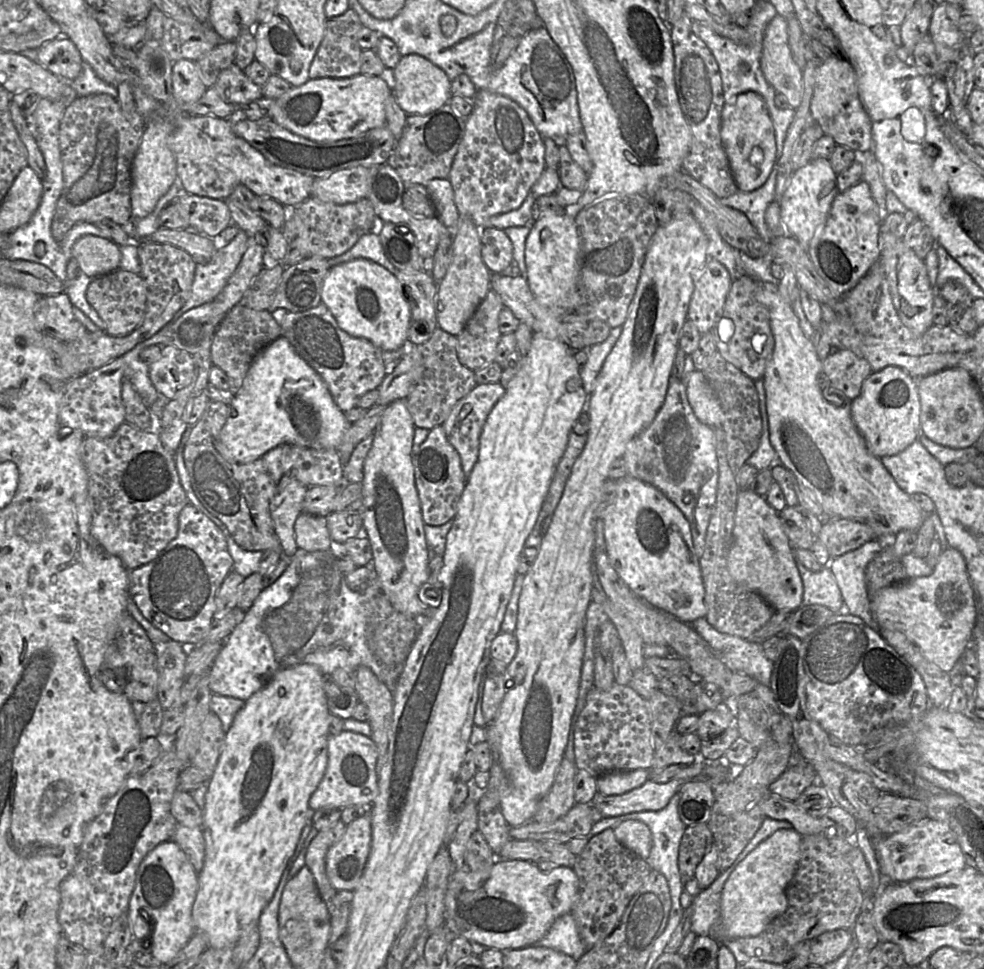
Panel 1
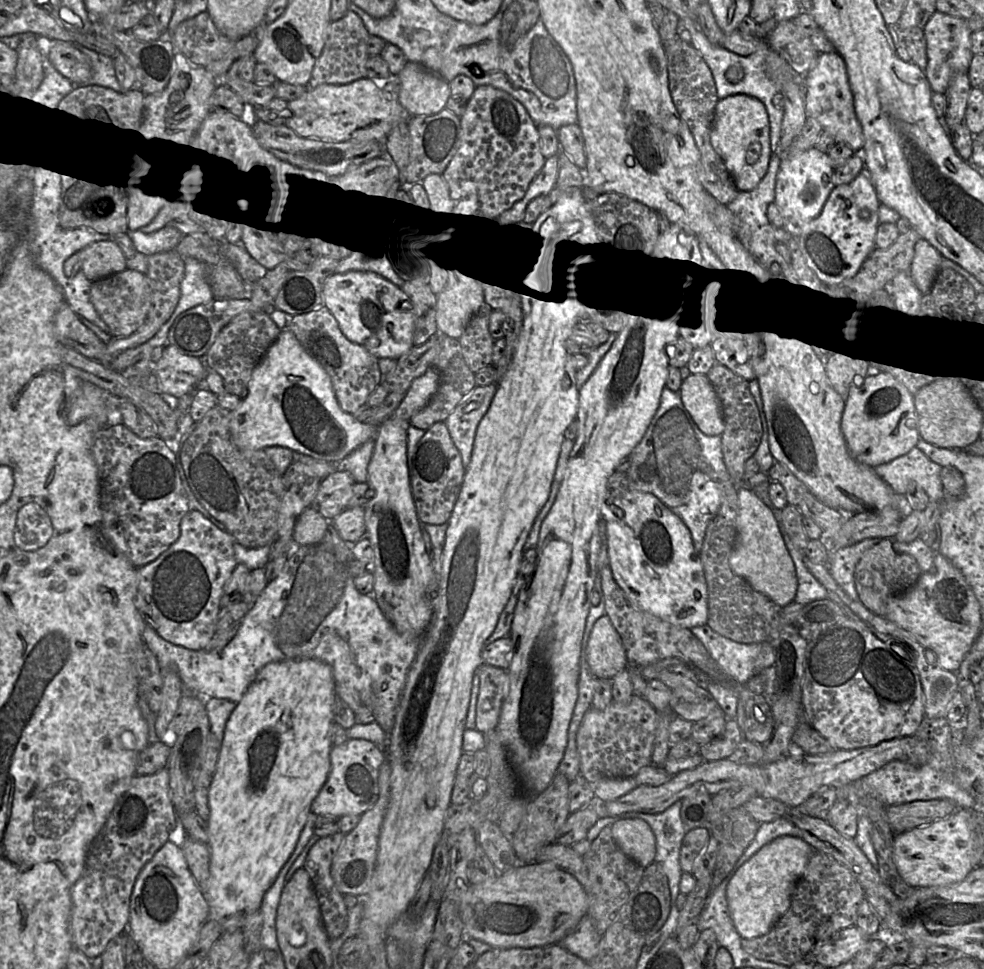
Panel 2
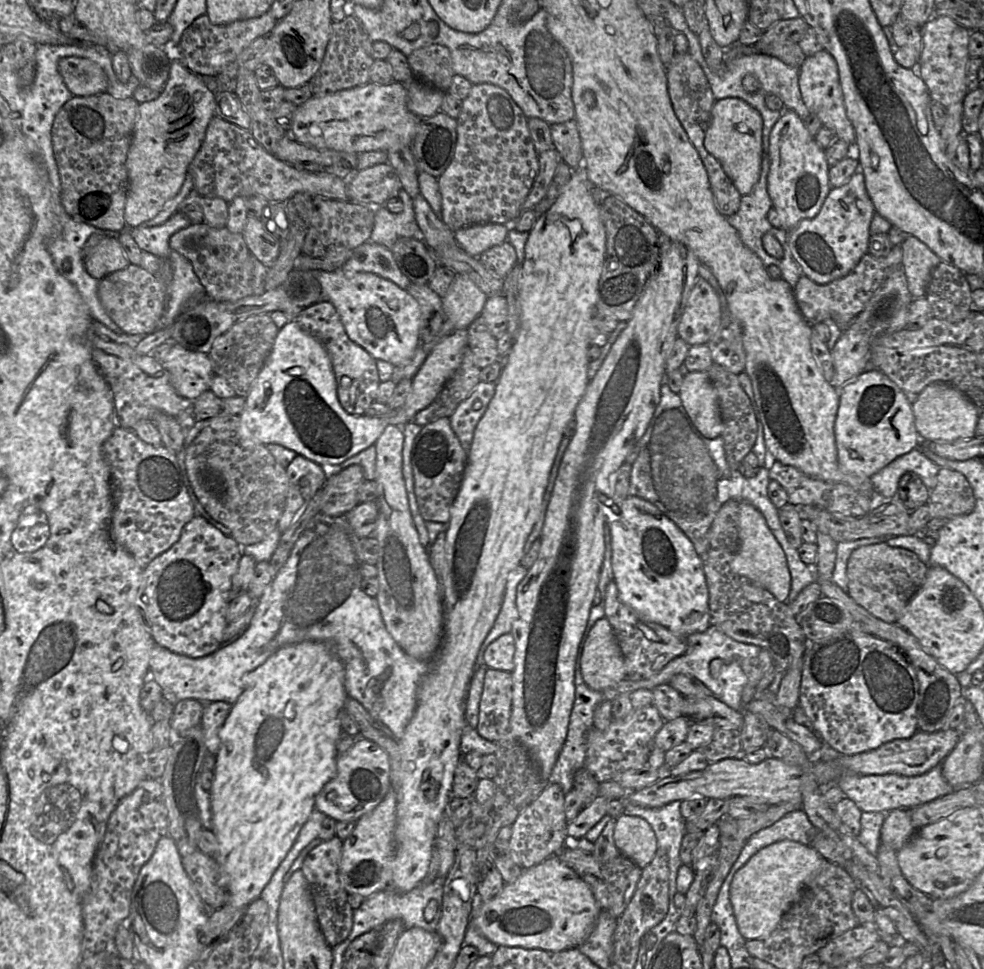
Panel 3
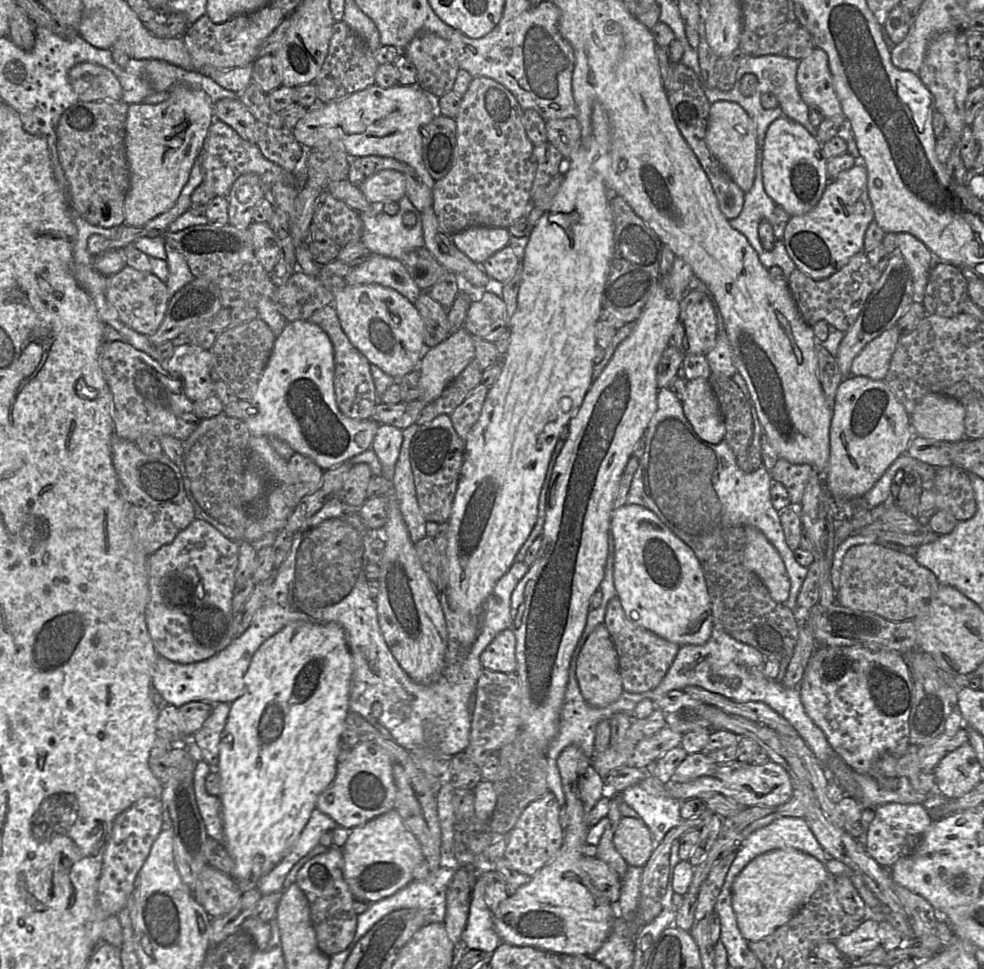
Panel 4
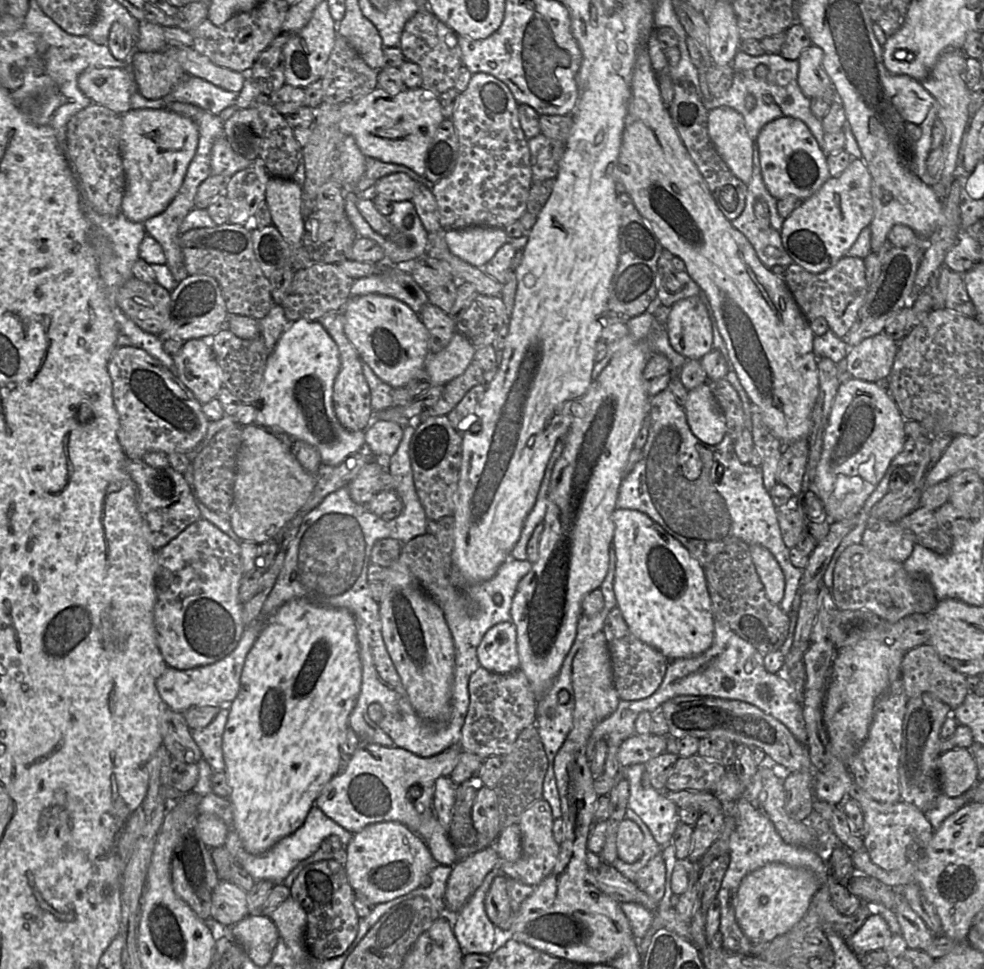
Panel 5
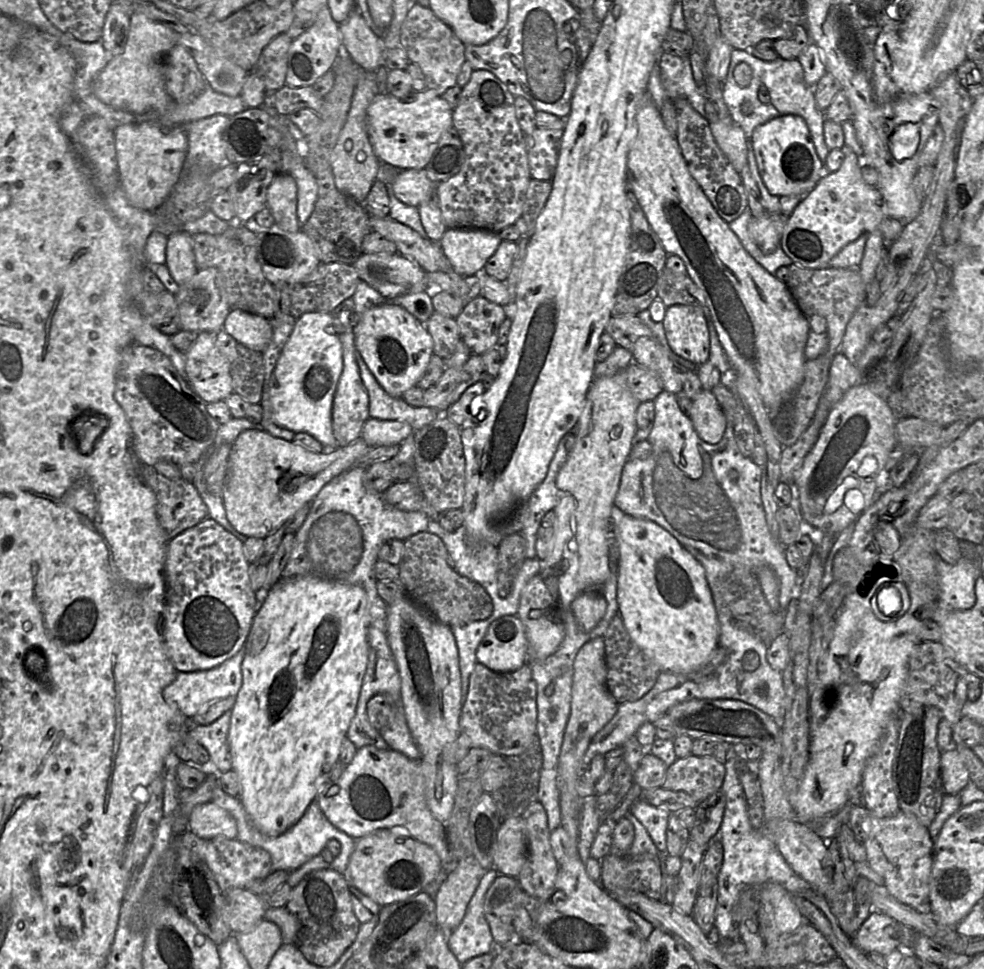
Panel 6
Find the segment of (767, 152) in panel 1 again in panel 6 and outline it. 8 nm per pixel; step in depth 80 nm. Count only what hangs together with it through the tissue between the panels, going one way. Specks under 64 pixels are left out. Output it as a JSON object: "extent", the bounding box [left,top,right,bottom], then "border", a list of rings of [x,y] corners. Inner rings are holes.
{"extent":[710,120,748,173],"border":[[[722,120],[710,123],[710,129],[721,151],[740,173],[748,165],[747,138],[743,129],[735,122]]]}

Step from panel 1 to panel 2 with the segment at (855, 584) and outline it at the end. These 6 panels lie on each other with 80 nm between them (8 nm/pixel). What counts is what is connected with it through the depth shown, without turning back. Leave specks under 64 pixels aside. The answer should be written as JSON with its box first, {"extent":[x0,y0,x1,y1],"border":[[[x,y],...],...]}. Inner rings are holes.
{"extent":[829,538,882,600],"border":[[[867,538],[851,546],[840,548],[834,553],[829,553],[829,573],[852,600],[859,600],[855,587],[855,567],[862,554],[882,539]]]}

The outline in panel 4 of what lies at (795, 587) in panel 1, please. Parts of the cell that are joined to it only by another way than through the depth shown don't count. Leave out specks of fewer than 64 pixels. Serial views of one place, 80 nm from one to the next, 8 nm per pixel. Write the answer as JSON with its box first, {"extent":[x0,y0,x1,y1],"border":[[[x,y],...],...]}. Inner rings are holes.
{"extent":[744,526,790,602],"border":[[[746,526],[745,536],[744,565],[759,577],[773,600],[785,602],[790,580],[780,554],[757,528]]]}

